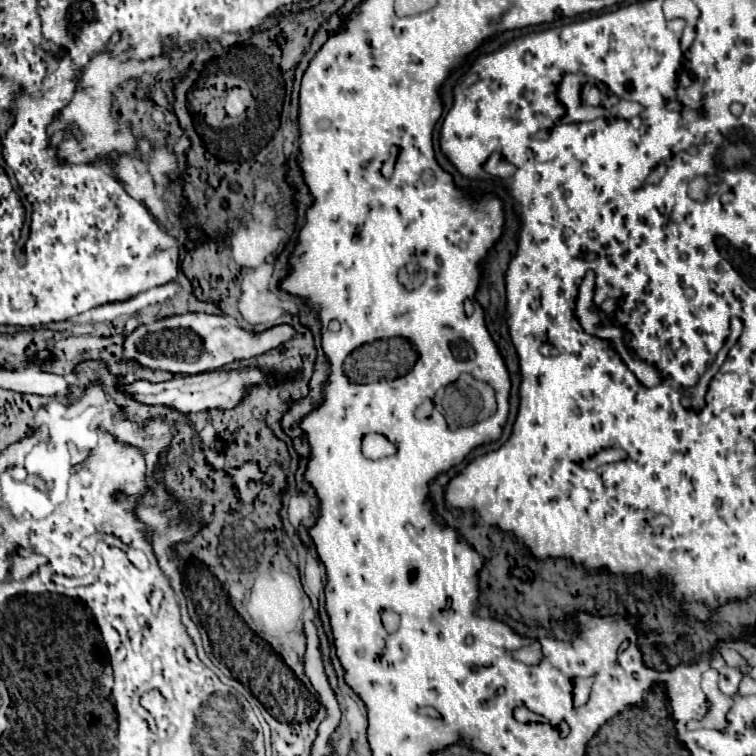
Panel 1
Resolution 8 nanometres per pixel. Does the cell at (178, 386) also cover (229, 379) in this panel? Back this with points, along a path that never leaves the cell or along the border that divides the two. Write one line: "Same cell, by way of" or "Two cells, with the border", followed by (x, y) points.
Same cell, by way of (205, 386)

